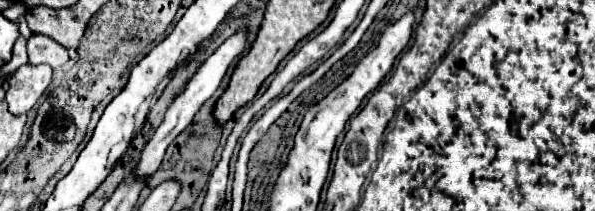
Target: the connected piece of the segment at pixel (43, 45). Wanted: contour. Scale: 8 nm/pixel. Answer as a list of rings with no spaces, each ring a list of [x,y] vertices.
[[[33,35],[27,41],[27,53],[29,53],[29,61],[33,65],[45,63],[45,65],[51,65],[53,69],[59,69],[69,61],[67,49],[45,35]]]

